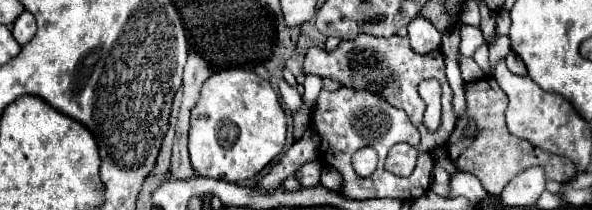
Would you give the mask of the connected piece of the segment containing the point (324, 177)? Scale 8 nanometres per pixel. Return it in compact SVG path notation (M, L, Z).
M325 167L323 173L321 173L321 185L327 187L327 189L331 189L331 191L335 191L335 187L339 189L343 185L343 179L341 177L335 177L335 169Z

